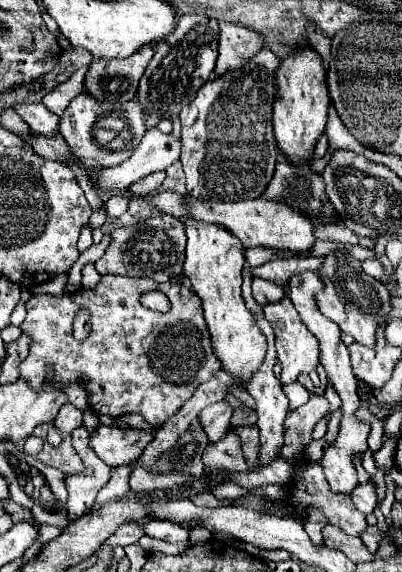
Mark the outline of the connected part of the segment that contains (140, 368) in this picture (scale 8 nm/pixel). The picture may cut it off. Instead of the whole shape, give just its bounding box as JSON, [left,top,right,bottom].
[20,276,222,428]

